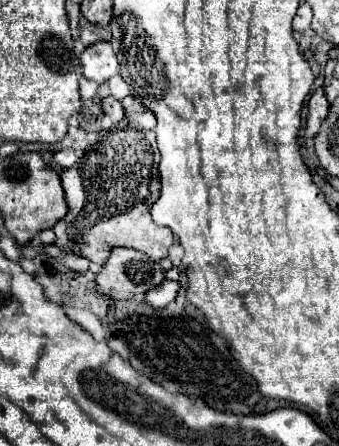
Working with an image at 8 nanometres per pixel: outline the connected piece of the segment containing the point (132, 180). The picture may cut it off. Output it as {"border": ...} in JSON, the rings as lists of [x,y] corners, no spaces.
{"border":[[[104,130],[100,140],[84,152],[82,164],[74,164],[60,174],[68,214],[52,228],[56,234],[54,244],[64,252],[84,256],[98,266],[106,262],[114,246],[140,250],[156,262],[166,258],[174,236],[170,228],[156,226],[150,216],[150,204],[158,198],[158,162],[160,154],[152,130]]]}

